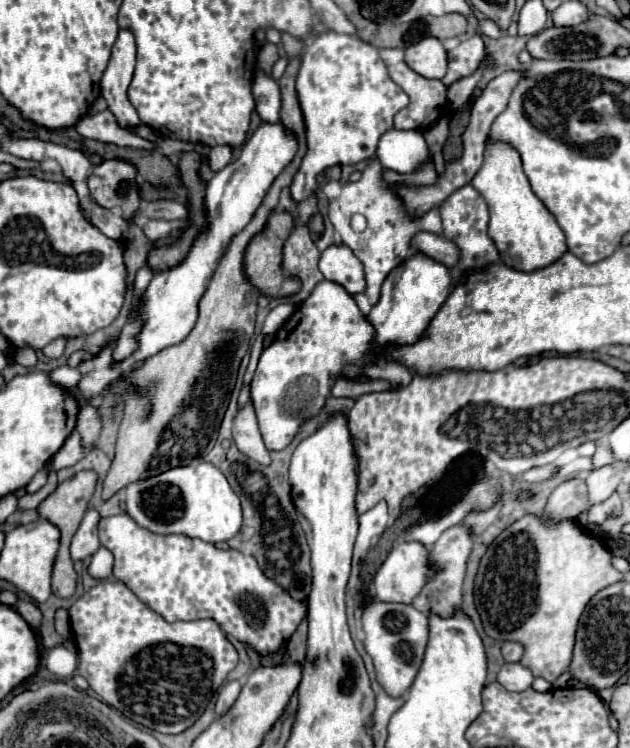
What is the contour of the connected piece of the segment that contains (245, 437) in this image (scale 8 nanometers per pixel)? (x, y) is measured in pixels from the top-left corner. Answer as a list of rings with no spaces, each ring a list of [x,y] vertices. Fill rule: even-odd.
[[[250,402],[246,404],[246,408],[242,408],[236,414],[232,436],[234,436],[234,442],[236,442],[238,450],[244,452],[248,458],[252,458],[252,460],[256,460],[256,462],[260,462],[264,466],[270,464],[270,452],[264,446],[262,434],[260,434],[258,426],[256,426],[254,408],[252,408]]]

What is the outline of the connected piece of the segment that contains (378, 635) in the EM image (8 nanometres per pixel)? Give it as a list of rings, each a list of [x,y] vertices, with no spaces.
[[[372,600],[362,614],[362,626],[366,632],[364,648],[374,660],[376,678],[390,692],[390,696],[404,696],[410,688],[424,656],[428,642],[428,616],[410,604],[392,604]]]

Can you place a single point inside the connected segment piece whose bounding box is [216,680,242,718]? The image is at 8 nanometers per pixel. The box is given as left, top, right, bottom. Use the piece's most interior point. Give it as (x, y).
(228, 694)

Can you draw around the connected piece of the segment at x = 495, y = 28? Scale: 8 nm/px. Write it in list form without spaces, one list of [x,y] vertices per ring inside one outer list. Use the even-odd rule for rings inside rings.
[[[480,20],[478,22],[478,28],[482,34],[486,34],[488,38],[500,38],[502,36],[502,30],[500,26],[494,22],[494,20]]]

